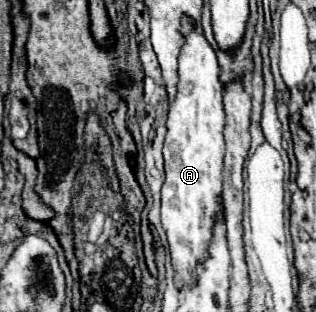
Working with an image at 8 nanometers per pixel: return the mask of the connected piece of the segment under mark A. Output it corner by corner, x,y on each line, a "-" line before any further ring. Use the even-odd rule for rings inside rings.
189,16
181,18
181,36
185,44
179,56
179,82
177,96
169,102
167,136
163,146
165,158
165,184
161,188
161,222
167,232
169,250
175,266
177,288
191,284
191,266
205,258
211,238
215,212
221,210
221,170
223,170
223,82
219,80
221,68
213,46
207,42
201,28

